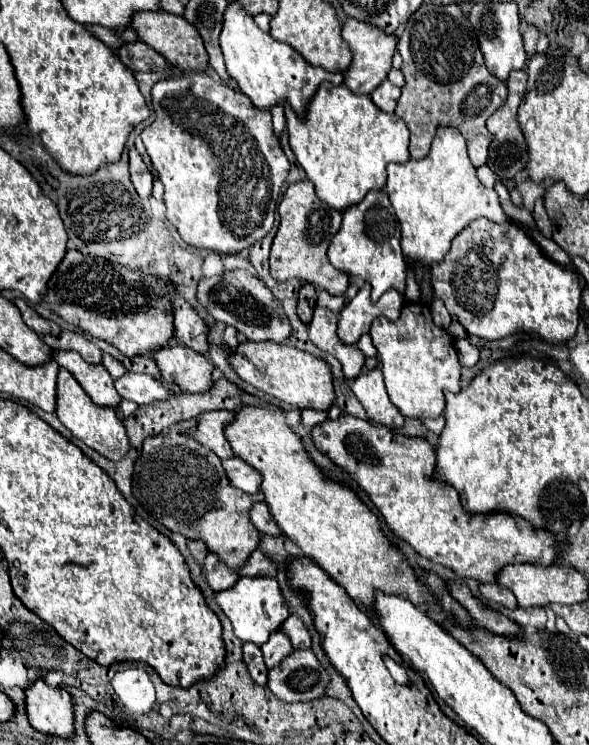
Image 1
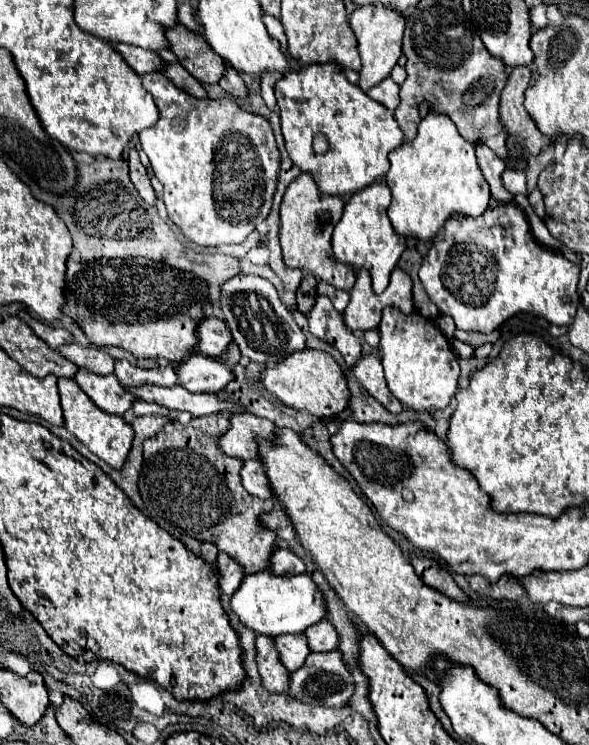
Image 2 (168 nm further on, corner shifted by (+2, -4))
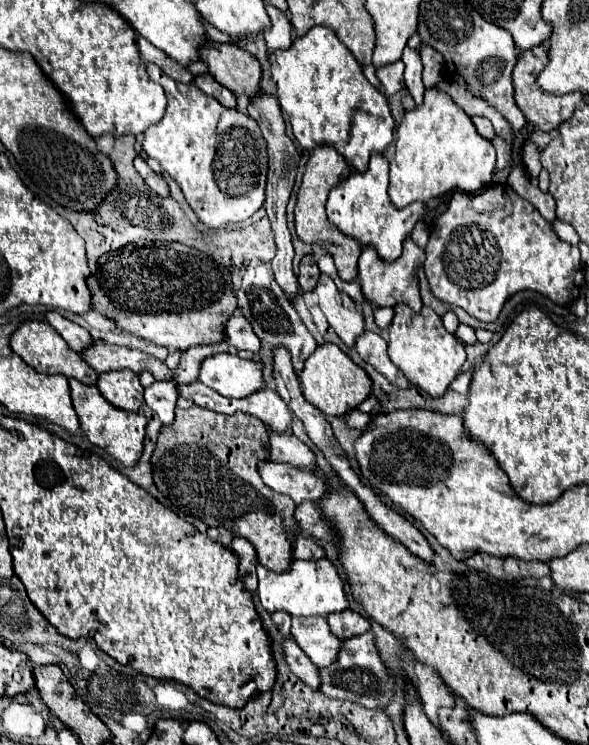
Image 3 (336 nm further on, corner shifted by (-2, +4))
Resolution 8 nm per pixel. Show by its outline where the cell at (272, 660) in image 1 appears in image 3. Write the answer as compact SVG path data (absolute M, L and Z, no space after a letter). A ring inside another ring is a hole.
M292 618L292 636L316 666L326 668L338 660L342 640L332 634L326 618Z

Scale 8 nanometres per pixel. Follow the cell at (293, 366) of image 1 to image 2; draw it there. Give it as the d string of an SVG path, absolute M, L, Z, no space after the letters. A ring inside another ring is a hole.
M308 348L294 352L276 366L264 368L260 374L260 384L282 404L294 410L304 410L316 418L332 418L348 406L346 378L334 358L326 352L312 352Z

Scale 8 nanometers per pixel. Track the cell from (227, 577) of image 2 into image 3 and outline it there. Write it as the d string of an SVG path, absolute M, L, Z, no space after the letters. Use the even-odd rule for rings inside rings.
M234 536L232 544L230 544L230 550L234 550L234 554L238 554L240 558L240 574L244 576L244 584L250 592L256 592L258 588L258 578L256 578L256 566L258 566L258 556L256 556L256 550L254 546L240 538L240 536Z

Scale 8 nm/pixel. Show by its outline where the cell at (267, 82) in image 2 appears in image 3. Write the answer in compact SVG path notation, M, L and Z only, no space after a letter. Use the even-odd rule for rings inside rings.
M266 4L266 12L270 16L270 28L264 30L268 52L288 48L292 44L292 26L288 18L278 8L272 8L272 4Z

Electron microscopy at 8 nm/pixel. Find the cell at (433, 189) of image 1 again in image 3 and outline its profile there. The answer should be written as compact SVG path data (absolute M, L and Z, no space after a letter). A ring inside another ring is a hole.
M430 88L424 92L424 102L404 112L398 126L396 156L390 162L390 200L402 208L416 200L428 202L450 190L476 192L492 182L496 152L490 140L480 136L470 116L452 102L452 98Z

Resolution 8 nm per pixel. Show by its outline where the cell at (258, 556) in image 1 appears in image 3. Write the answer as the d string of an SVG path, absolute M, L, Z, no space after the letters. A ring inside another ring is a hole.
M298 536L296 544L294 544L294 558L296 560L320 560L324 558L324 548L318 546L312 538L306 536Z

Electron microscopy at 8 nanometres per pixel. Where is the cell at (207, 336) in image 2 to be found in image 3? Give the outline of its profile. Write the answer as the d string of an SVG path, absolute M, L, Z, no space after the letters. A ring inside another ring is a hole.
M236 312L228 320L226 336L228 336L228 342L232 346L236 346L238 350L250 350L254 354L258 354L258 350L260 350L260 338L254 334L252 324L240 312Z

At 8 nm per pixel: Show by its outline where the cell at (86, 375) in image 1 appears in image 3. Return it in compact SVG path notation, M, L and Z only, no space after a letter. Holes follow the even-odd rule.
M116 370L100 374L100 394L116 408L126 412L138 412L144 406L144 386L140 378L128 370Z

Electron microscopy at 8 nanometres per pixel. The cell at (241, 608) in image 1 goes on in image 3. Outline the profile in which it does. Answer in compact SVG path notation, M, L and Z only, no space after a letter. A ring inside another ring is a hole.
M330 558L320 560L294 560L290 572L276 574L264 566L258 566L258 598L262 606L270 612L286 610L290 616L328 616L332 612L342 612L348 608L348 598L344 594L344 582L338 576L336 566Z

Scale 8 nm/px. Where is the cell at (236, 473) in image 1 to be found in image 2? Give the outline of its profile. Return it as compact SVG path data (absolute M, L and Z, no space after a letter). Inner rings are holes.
M248 460L244 462L242 466L242 486L246 488L248 494L256 496L256 498L272 498L272 492L270 492L270 486L268 486L268 478L264 474L264 468L258 460Z

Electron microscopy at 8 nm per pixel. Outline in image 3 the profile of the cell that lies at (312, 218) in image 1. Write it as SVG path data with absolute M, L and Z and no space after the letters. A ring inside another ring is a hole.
M330 146L314 148L312 156L306 164L306 172L304 172L302 186L298 192L298 202L296 202L296 234L298 234L298 238L302 242L308 242L308 244L320 244L334 258L338 274L342 280L354 280L358 276L358 258L362 252L362 244L354 238L348 238L340 230L336 230L336 226L328 220L326 198L328 198L330 188L336 186L336 182L344 180L350 174L350 170L352 168L342 158L342 154L338 154Z

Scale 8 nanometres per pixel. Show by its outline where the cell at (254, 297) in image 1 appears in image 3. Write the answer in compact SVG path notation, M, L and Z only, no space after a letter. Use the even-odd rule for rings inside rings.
M252 260L246 268L242 288L238 290L236 296L238 296L238 306L240 306L242 314L254 324L254 332L258 334L258 338L262 342L268 342L272 348L274 346L290 348L294 370L300 374L304 368L304 360L312 354L312 350L316 350L316 342L314 342L312 334L306 330L306 326L302 324L294 306L288 302L288 298L284 298L284 292L280 290L280 286L274 280L270 264Z

